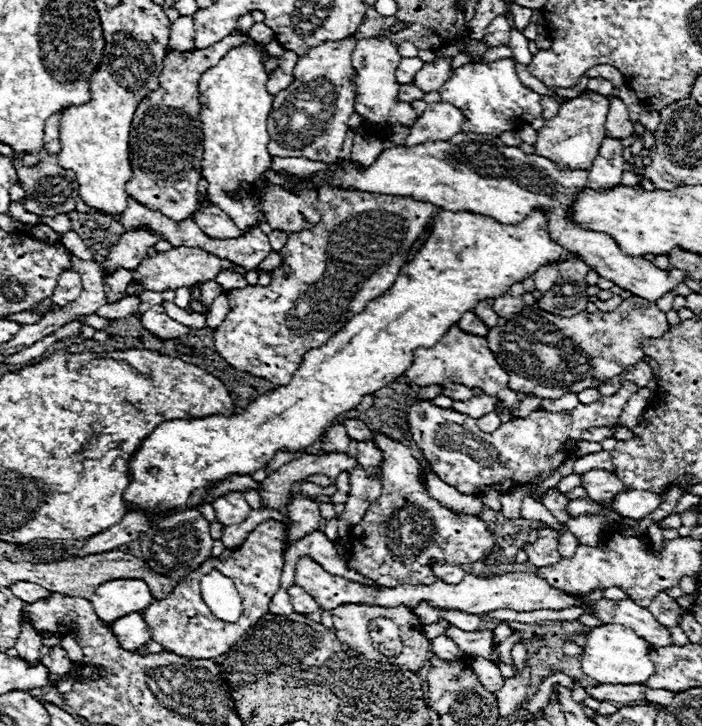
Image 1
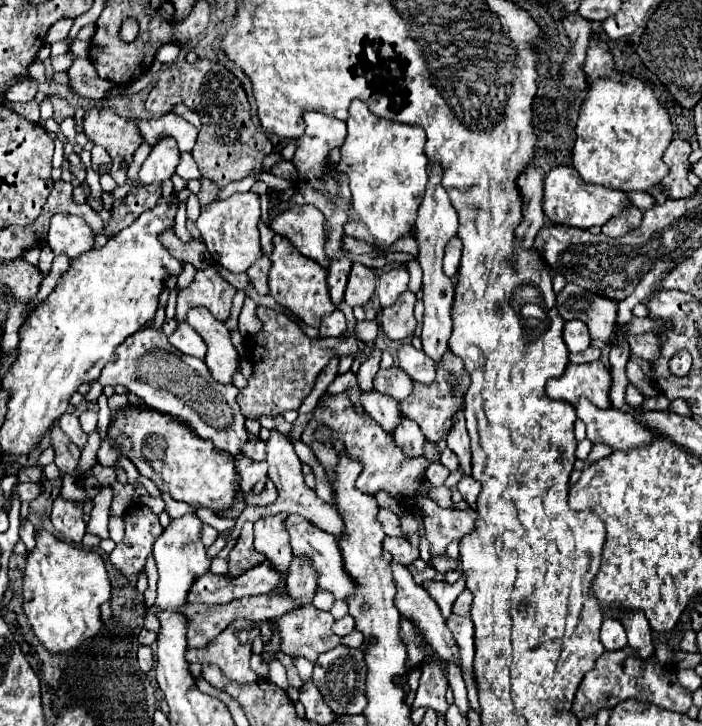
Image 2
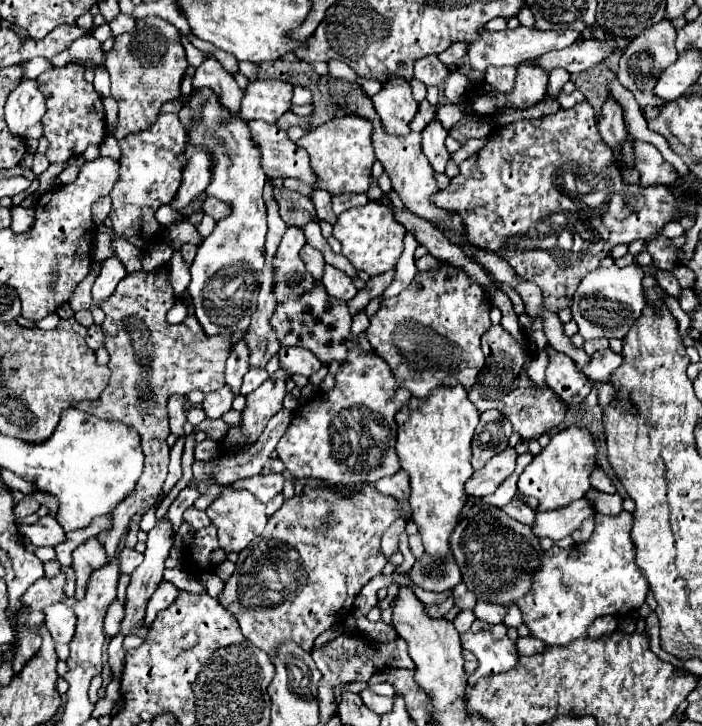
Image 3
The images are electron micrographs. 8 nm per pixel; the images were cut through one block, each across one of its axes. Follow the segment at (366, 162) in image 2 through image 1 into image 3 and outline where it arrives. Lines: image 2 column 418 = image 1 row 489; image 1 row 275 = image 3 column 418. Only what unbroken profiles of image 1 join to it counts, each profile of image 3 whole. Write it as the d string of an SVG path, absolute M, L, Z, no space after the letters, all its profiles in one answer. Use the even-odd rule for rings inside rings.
M462 384L454 388L436 388L426 398L410 398L408 406L404 406L396 414L396 422L398 422L396 454L400 458L400 466L410 474L408 504L412 510L412 522L418 526L418 534L422 536L424 550L436 558L450 556L450 536L460 522L462 508L468 502L464 484L474 474L470 460L472 460L472 434L478 426L478 420L480 420L480 412L474 410L474 404L468 400L468 392L462 388Z

